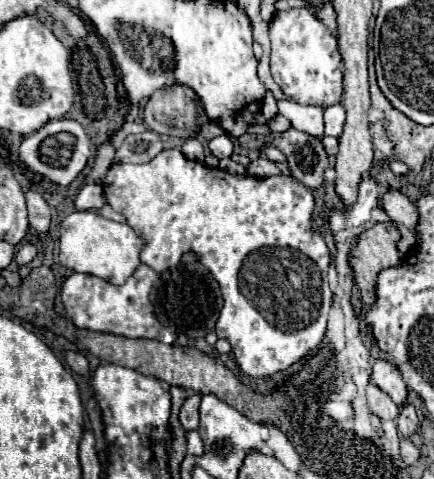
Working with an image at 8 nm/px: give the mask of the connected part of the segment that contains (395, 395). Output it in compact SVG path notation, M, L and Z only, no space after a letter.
M378 358L372 366L372 380L374 384L386 392L398 406L402 406L406 402L406 384L398 372L398 368L394 364L390 364L388 360L384 358Z

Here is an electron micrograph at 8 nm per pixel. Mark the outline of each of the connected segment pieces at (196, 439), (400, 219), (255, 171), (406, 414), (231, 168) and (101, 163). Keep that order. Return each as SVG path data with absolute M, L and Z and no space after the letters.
M186 432L186 440L188 440L188 452L192 452L194 456L202 456L204 444L202 444L198 432Z
M388 188L380 196L380 206L394 220L396 228L400 230L400 240L398 240L396 248L400 248L400 252L406 254L412 246L416 246L414 228L416 228L416 220L418 220L418 210L400 190L394 190L394 188Z
M256 158L256 160L252 160L250 166L248 166L248 172L250 172L252 176L260 176L260 178L280 174L278 166L276 166L272 160L268 160L268 158Z
M412 404L402 406L400 416L396 418L396 424L398 424L398 432L404 438L410 438L418 430L418 416L416 416L416 410L414 410Z
M230 157L221 159L218 168L226 170L239 177L248 176L246 168L241 164L234 162Z
M106 140L104 144L100 144L96 148L96 154L92 158L92 172L90 172L90 178L96 182L96 184L102 184L108 168L114 164L114 146L110 140Z

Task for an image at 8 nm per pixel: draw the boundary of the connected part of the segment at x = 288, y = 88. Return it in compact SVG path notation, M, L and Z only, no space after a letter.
M290 8L278 12L270 26L272 56L270 72L274 82L298 104L320 104L322 108L338 104L342 98L342 72L340 72L340 52L336 38L328 28L308 10Z

